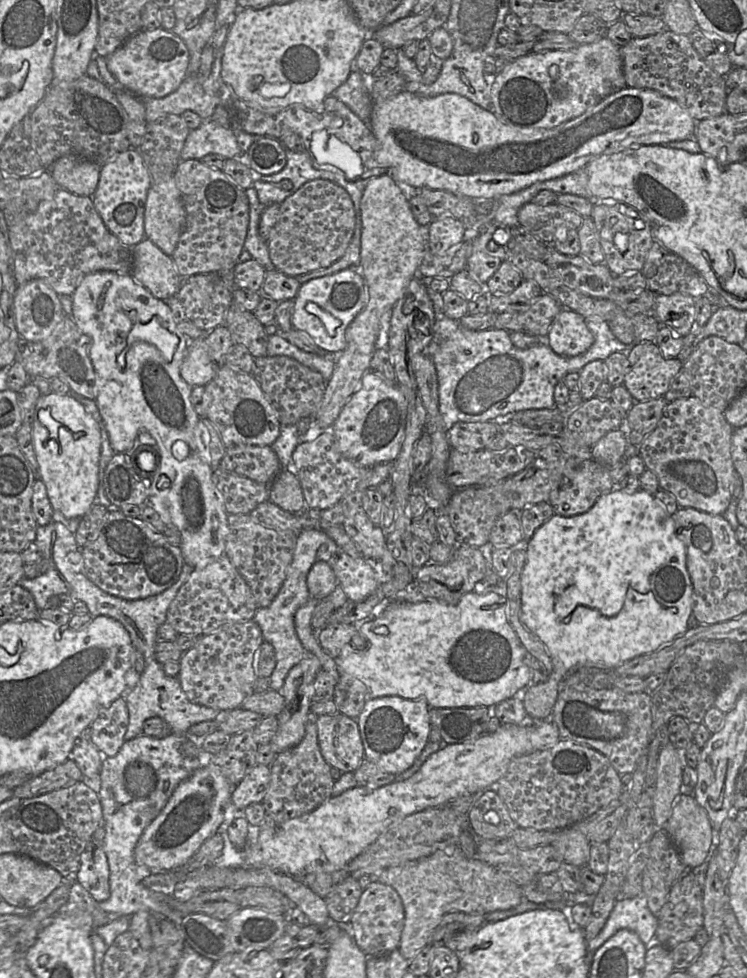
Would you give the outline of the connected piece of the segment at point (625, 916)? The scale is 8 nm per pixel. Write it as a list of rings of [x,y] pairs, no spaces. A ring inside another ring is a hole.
[[[643,894],[618,900],[603,928],[588,941],[587,950],[592,954],[621,929],[635,932],[648,950],[653,945],[659,945],[655,935],[657,926],[658,918],[648,908],[647,899]]]

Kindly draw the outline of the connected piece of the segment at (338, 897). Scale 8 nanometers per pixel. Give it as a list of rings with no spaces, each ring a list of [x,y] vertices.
[[[347,878],[331,890],[324,901],[333,923],[346,925],[350,922],[362,892],[358,880],[353,878]]]

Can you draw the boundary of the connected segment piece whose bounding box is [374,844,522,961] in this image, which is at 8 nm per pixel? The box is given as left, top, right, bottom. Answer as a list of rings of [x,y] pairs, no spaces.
[[[457,844],[447,845],[429,857],[387,868],[374,876],[374,880],[392,887],[402,901],[404,926],[397,950],[407,961],[411,961],[424,946],[429,945],[429,937],[444,915],[487,915],[512,909],[522,901],[520,887],[503,879],[495,867],[477,858],[467,858]]]

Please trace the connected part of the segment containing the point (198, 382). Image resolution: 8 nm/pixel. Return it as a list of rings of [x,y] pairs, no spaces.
[[[205,337],[200,339],[191,340],[187,349],[186,356],[181,365],[181,376],[191,386],[205,386],[216,375],[219,370],[220,364],[214,362],[207,351]]]

